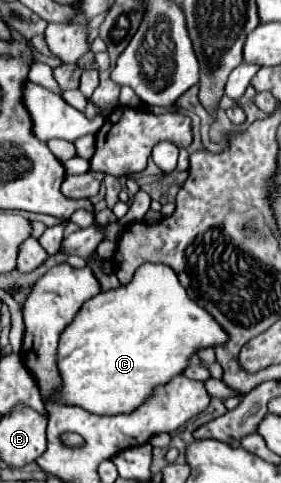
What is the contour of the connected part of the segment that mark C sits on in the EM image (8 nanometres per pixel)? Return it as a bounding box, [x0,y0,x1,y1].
[58,264,228,414]

